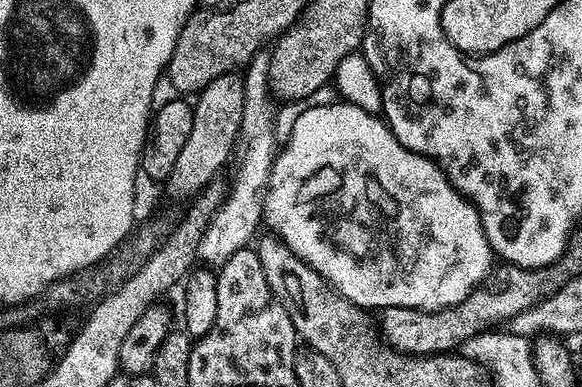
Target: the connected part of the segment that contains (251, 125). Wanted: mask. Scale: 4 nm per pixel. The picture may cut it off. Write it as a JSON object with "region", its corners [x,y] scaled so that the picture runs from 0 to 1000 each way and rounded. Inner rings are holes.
{"region":[[[460,129],[440,132],[435,155],[418,183],[421,238],[418,240],[418,313],[411,351],[414,413],[407,421],[400,473],[397,463],[392,475],[390,501],[387,517],[380,522],[380,537],[356,581],[338,636],[338,669],[366,695],[380,693],[390,674],[390,664],[397,664],[397,654],[423,646],[443,605],[442,584],[447,589],[452,576],[455,486],[462,481],[462,450],[479,388],[479,359],[476,370],[478,269],[469,253],[469,238],[462,230],[462,145]]]}

